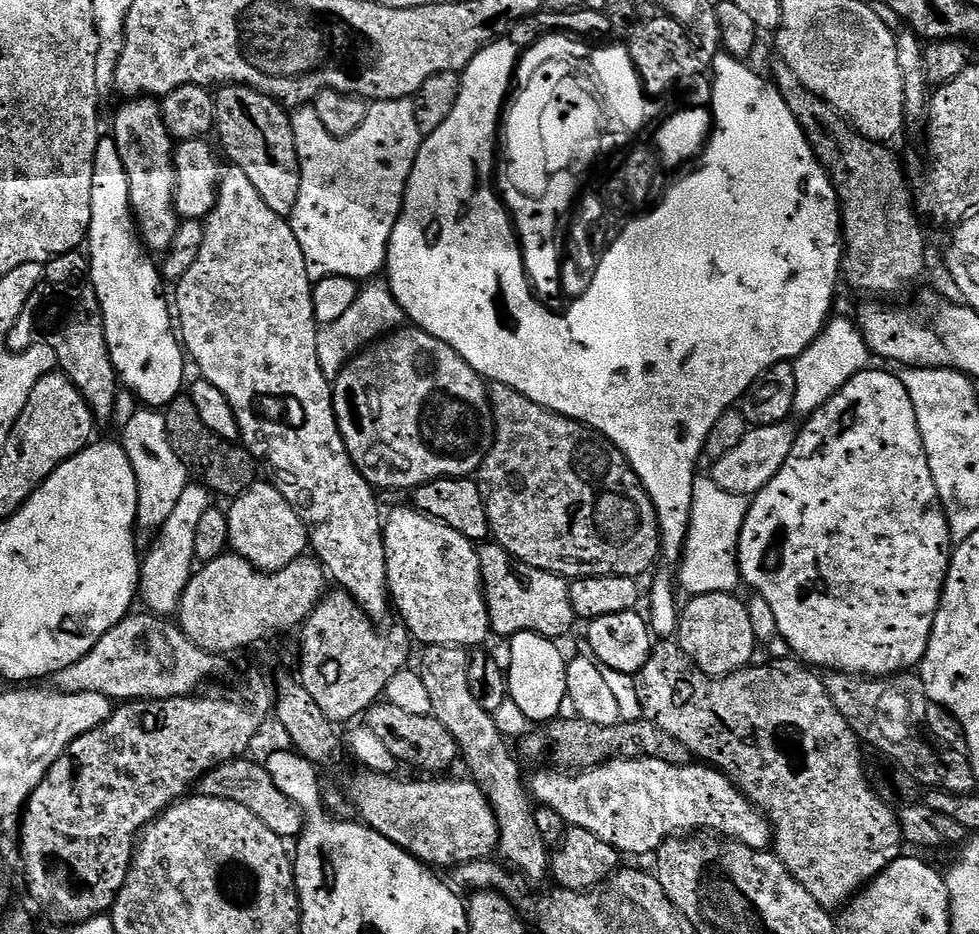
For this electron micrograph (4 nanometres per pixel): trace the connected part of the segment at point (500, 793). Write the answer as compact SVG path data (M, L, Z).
M430 644L423 649L418 671L426 691L430 694L432 715L454 734L460 747L462 764L468 767L467 775L478 785L482 794L492 803L498 822L500 842L498 856L513 873L528 880L548 880L550 876L550 845L542 840L535 821L535 807L525 781L520 781L521 761L508 749L509 741L500 733L493 713L478 706L470 694L468 681L469 653L458 646Z

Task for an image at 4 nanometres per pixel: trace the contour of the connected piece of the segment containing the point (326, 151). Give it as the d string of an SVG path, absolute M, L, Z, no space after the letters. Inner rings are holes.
M411 99L377 100L369 107L366 122L349 136L335 136L318 122L315 107L300 106L291 113L294 130L294 146L300 159L300 189L290 223L298 246L302 246L302 258L306 258L306 274L312 281L331 276L368 282L385 271L388 262L390 234L400 217L408 179L414 170L414 162L420 153L422 133L414 122L414 106Z

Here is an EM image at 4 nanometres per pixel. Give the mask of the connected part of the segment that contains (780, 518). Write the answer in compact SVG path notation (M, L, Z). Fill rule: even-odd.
M865 370L850 378L850 382L846 382L846 386L838 390L838 394L831 396L821 408L817 408L805 419L808 421L805 422L804 429L799 429L790 450L790 458L786 458L782 470L778 470L778 474L770 478L770 482L761 492L751 497L738 538L736 560L740 564L741 581L745 585L749 584L755 595L766 598L766 606L774 610L779 639L784 639L805 665L816 670L824 668L823 670L833 672L851 672L869 678L892 678L905 670L915 669L926 654L934 618L948 577L948 561L954 541L934 478L931 477L930 466L927 464L923 436L918 430L918 418L914 414L914 402L910 402L910 394L906 394L906 386L899 375L891 376L888 372L872 371Z

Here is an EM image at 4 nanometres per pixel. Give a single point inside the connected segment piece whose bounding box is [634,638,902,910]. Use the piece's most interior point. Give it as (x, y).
(774, 732)

